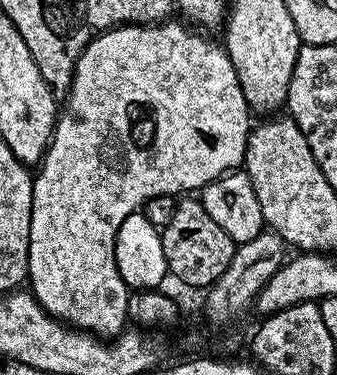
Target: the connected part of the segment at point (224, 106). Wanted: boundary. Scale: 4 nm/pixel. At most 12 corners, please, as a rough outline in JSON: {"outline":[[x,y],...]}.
{"outline":[[184,22],[77,59],[33,175],[46,315],[116,337],[119,225],[238,170],[231,57]]}

